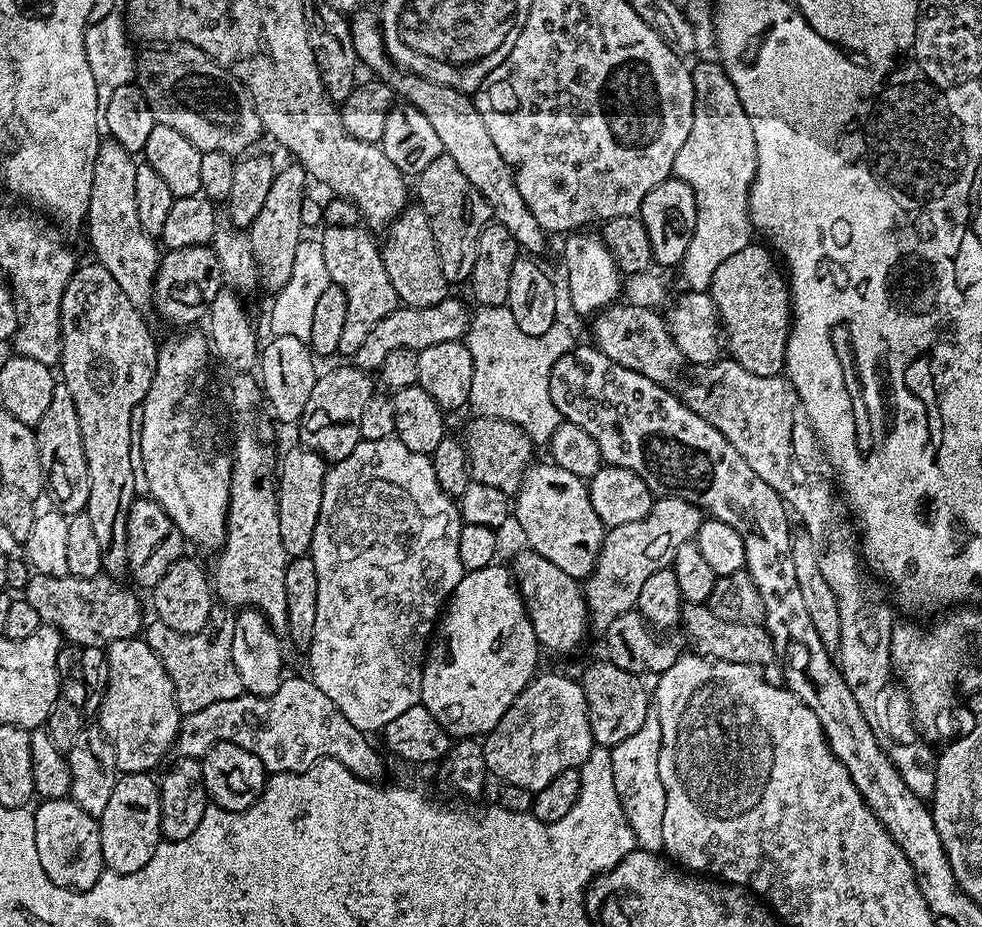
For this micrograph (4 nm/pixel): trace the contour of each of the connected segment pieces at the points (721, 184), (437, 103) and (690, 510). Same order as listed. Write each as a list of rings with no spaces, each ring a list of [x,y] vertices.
[[[704,60],[691,69],[696,99],[694,122],[672,167],[672,176],[691,186],[696,199],[694,238],[690,238],[682,265],[687,287],[694,292],[708,292],[714,270],[718,270],[730,254],[738,254],[738,250],[745,248],[754,236],[748,213],[748,199],[758,162],[754,126],[738,98],[738,90],[734,90],[734,82],[730,82],[725,74],[723,64],[712,60]]]
[[[371,7],[358,8],[350,16],[357,61],[372,71],[369,73],[389,84],[393,93],[399,99],[400,96],[404,99],[401,101],[409,102],[411,107],[426,114],[430,126],[434,126],[434,131],[438,134],[438,142],[442,142],[443,155],[454,158],[462,174],[466,174],[468,181],[486,198],[486,202],[492,208],[495,223],[506,226],[506,230],[514,234],[517,245],[523,251],[524,248],[528,251],[525,253],[536,254],[532,252],[542,251],[546,239],[545,230],[538,226],[538,221],[534,219],[534,214],[530,214],[526,202],[522,202],[522,194],[518,194],[512,170],[502,158],[502,154],[498,154],[498,146],[494,146],[494,141],[490,139],[490,134],[486,131],[486,122],[482,122],[482,114],[478,114],[476,109],[475,99],[471,95],[459,92],[457,88],[435,84],[432,80],[424,80],[415,76],[413,72],[405,72],[397,67],[386,51],[384,33],[380,30],[377,13],[372,11]]]
[[[662,496],[653,499],[652,509],[646,518],[607,529],[598,562],[583,585],[591,627],[595,631],[597,628],[600,634],[607,633],[614,618],[633,611],[638,602],[638,594],[642,594],[642,585],[650,578],[650,574],[654,574],[654,570],[669,567],[678,546],[695,541],[698,526],[705,519],[705,513],[698,506],[686,502],[686,498]]]

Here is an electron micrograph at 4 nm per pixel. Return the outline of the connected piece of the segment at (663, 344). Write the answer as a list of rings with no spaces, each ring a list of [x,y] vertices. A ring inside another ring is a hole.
[[[616,302],[597,312],[592,321],[595,347],[606,354],[606,358],[618,362],[618,366],[626,366],[626,370],[634,370],[650,378],[655,384],[668,386],[675,378],[676,371],[685,367],[684,355],[680,353],[670,334],[667,319],[655,308]]]

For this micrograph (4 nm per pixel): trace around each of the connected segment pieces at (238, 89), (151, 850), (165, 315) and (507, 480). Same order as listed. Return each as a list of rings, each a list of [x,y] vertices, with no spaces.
[[[169,43],[167,46],[152,46],[149,52],[142,51],[139,53],[136,61],[136,78],[135,83],[142,90],[142,94],[146,98],[146,102],[150,102],[150,110],[154,114],[154,118],[158,124],[162,126],[170,126],[174,130],[178,130],[178,134],[182,134],[185,138],[190,138],[190,142],[194,142],[194,146],[200,149],[201,152],[209,152],[210,150],[222,150],[222,154],[239,158],[256,144],[256,139],[262,136],[260,127],[260,116],[256,113],[256,102],[252,99],[251,91],[246,87],[244,81],[234,78],[225,68],[218,63],[217,60],[210,59],[202,50],[198,50],[189,44]]]
[[[126,772],[117,779],[114,794],[110,794],[110,803],[98,818],[100,837],[102,838],[102,858],[104,867],[109,872],[134,874],[154,858],[156,847],[162,843],[160,834],[160,785],[157,777],[147,772]]]
[[[206,244],[202,246],[190,246],[189,248],[173,248],[171,250],[165,251],[160,257],[160,269],[156,272],[156,289],[152,295],[154,301],[155,311],[158,313],[160,311],[160,316],[164,320],[169,320],[172,324],[188,324],[184,326],[192,326],[195,320],[203,321],[208,315],[208,308],[214,302],[214,298],[218,298],[218,294],[224,288],[224,279],[222,278],[222,266],[218,262],[218,254],[214,249]]]
[[[477,415],[475,419],[465,426],[464,433],[462,433],[471,479],[478,484],[494,486],[494,490],[502,490],[510,498],[515,497],[520,490],[520,483],[524,481],[524,471],[530,467],[534,460],[532,457],[532,451],[534,451],[532,439],[528,437],[526,430],[519,428],[514,422],[506,422],[493,416],[482,415]]]

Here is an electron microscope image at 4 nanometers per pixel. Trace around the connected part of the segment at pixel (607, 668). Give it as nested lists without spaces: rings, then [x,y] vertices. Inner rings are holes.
[[[601,658],[597,664],[592,664],[585,670],[584,676],[582,675],[582,683],[588,703],[588,717],[592,727],[593,741],[599,747],[613,749],[616,744],[625,742],[626,738],[637,733],[642,727],[642,722],[646,721],[647,712],[650,709],[650,692],[649,689],[648,692],[644,689],[644,684],[640,680],[643,679],[637,673],[622,670],[618,666],[614,666],[607,658]]]

